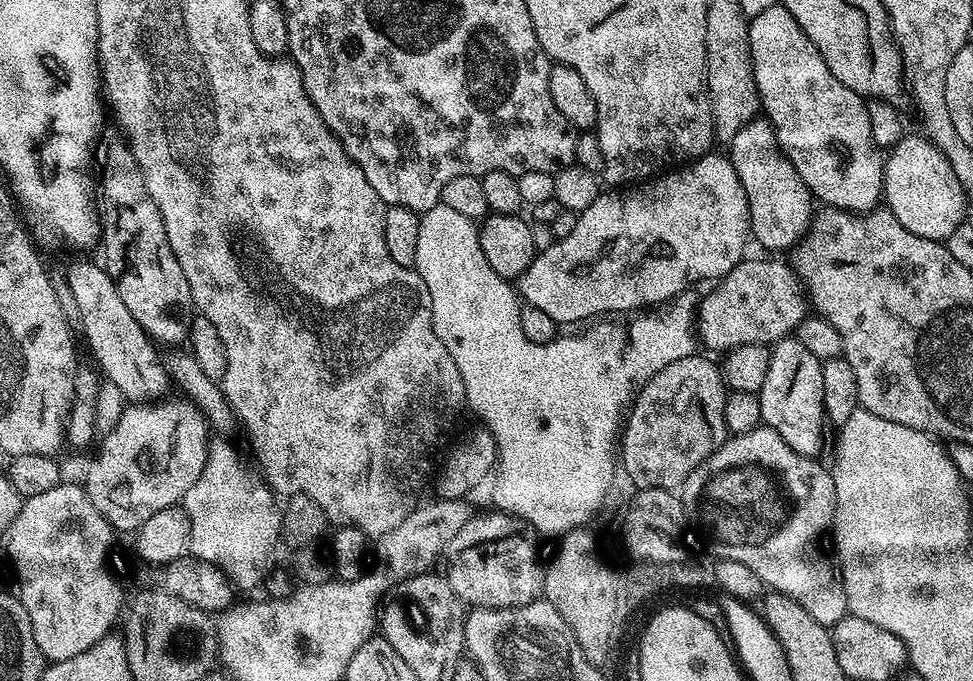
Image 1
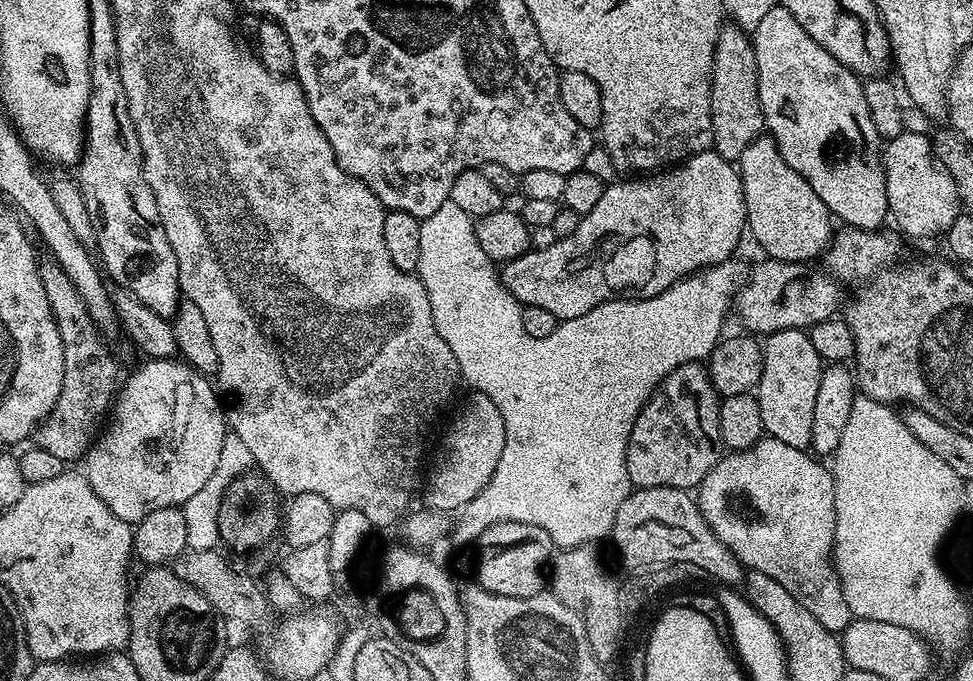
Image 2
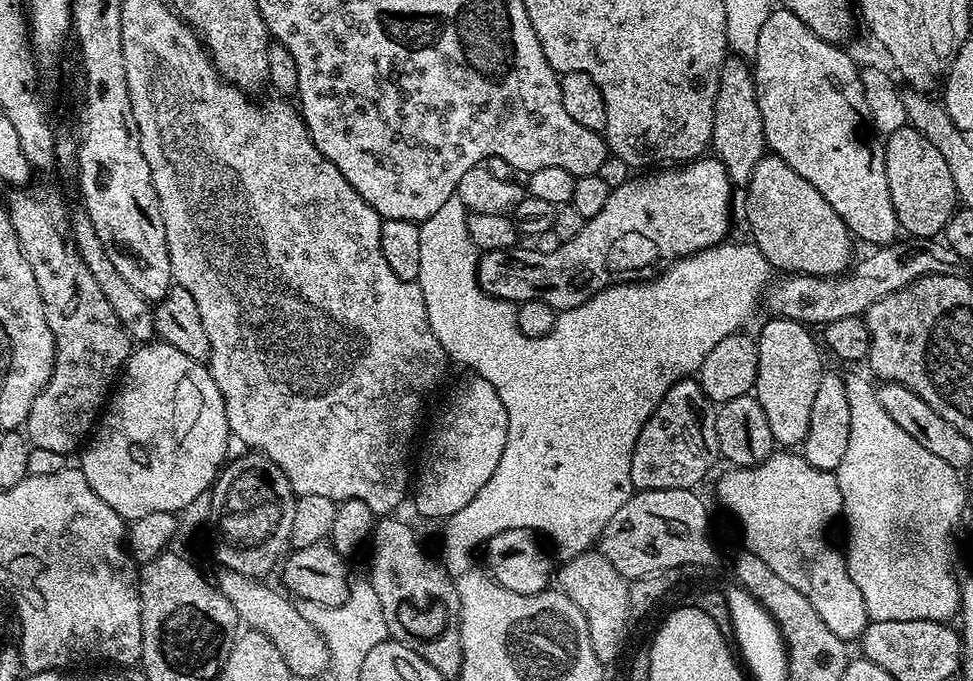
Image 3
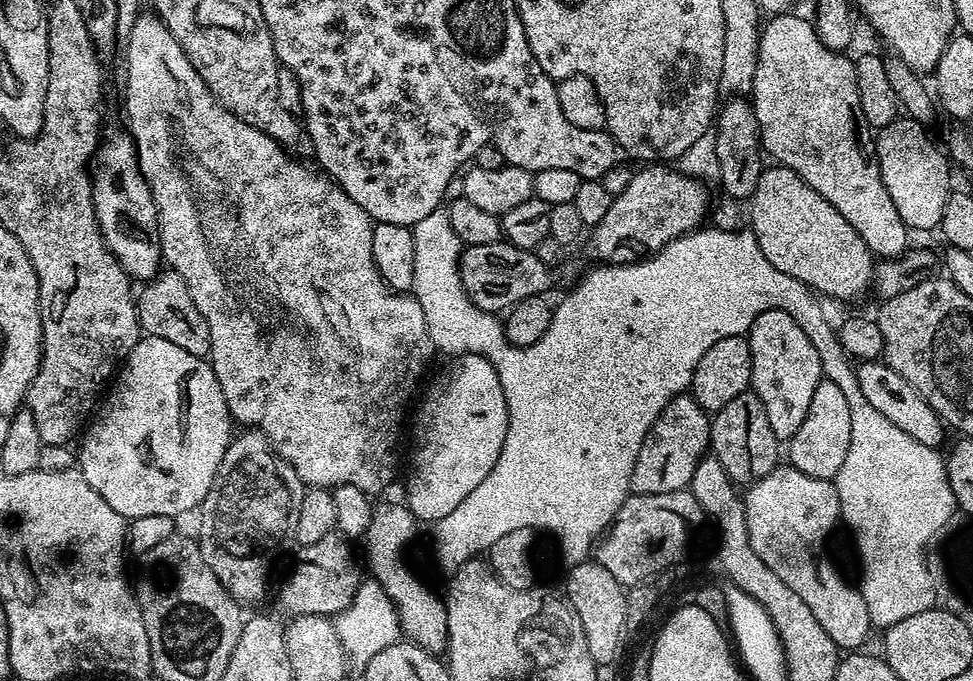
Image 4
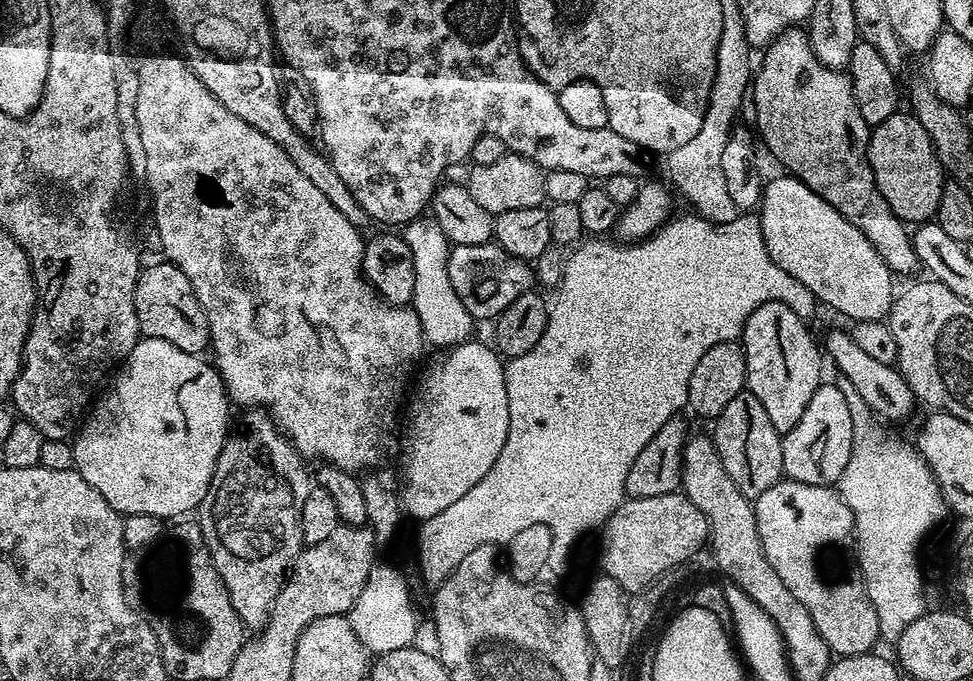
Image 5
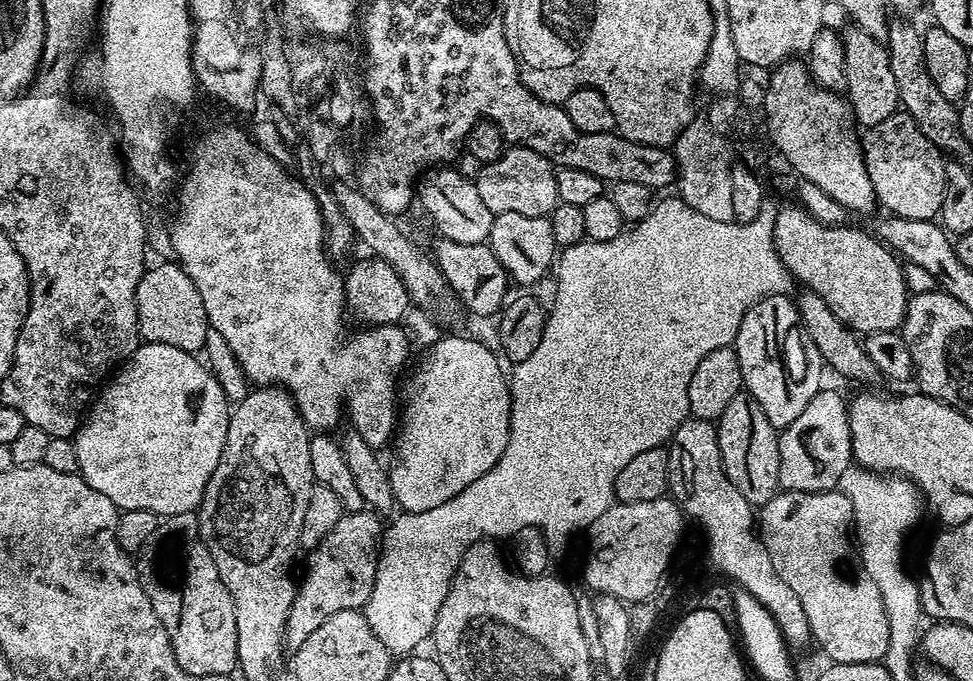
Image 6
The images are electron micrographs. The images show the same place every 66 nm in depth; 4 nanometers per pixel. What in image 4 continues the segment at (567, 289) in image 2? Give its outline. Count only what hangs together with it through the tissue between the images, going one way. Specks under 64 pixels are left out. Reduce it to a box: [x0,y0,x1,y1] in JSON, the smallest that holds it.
[460,162,710,313]

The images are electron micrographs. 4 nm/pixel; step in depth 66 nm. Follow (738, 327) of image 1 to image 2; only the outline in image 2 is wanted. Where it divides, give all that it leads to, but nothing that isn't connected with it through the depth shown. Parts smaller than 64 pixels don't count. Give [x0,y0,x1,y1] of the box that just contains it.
[734,258,841,338]

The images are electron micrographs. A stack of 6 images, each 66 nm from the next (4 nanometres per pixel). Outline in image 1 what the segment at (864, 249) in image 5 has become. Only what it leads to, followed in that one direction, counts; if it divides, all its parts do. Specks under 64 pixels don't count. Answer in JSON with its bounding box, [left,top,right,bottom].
[730,118,814,253]

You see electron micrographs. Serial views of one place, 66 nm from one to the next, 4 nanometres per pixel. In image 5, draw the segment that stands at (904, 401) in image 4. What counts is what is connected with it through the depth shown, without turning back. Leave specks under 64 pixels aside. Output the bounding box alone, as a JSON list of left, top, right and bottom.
[822,328,918,420]

